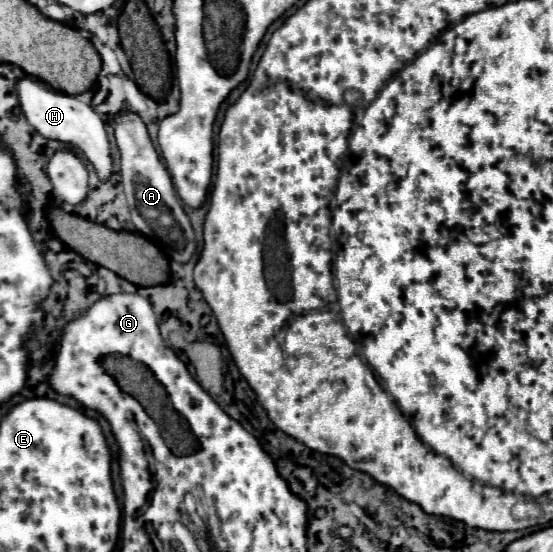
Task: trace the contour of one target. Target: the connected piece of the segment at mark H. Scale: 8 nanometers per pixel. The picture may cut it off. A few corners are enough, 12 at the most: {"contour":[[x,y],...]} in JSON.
{"contour":[[34,76],[16,84],[24,116],[44,138],[78,148],[112,176],[102,118]]}

